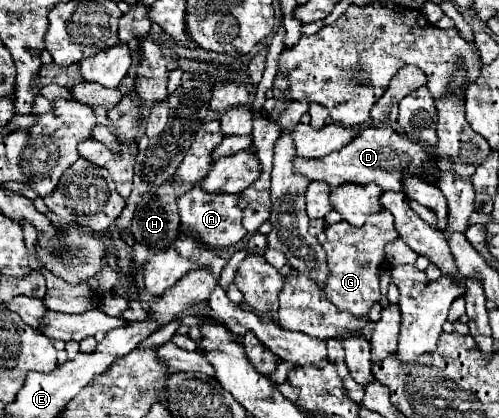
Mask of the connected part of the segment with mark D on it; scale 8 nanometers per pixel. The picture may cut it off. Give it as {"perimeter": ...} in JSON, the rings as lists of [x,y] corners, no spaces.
{"perimeter":[[[368,127],[362,133],[358,133],[348,145],[344,145],[338,151],[332,151],[326,157],[320,159],[306,159],[306,157],[296,157],[292,161],[294,173],[300,173],[308,177],[310,181],[324,181],[330,185],[330,189],[336,189],[344,183],[376,183],[382,189],[392,189],[392,191],[402,191],[400,179],[408,173],[420,175],[420,159],[424,159],[426,149],[402,135],[398,135],[392,127]]]}

